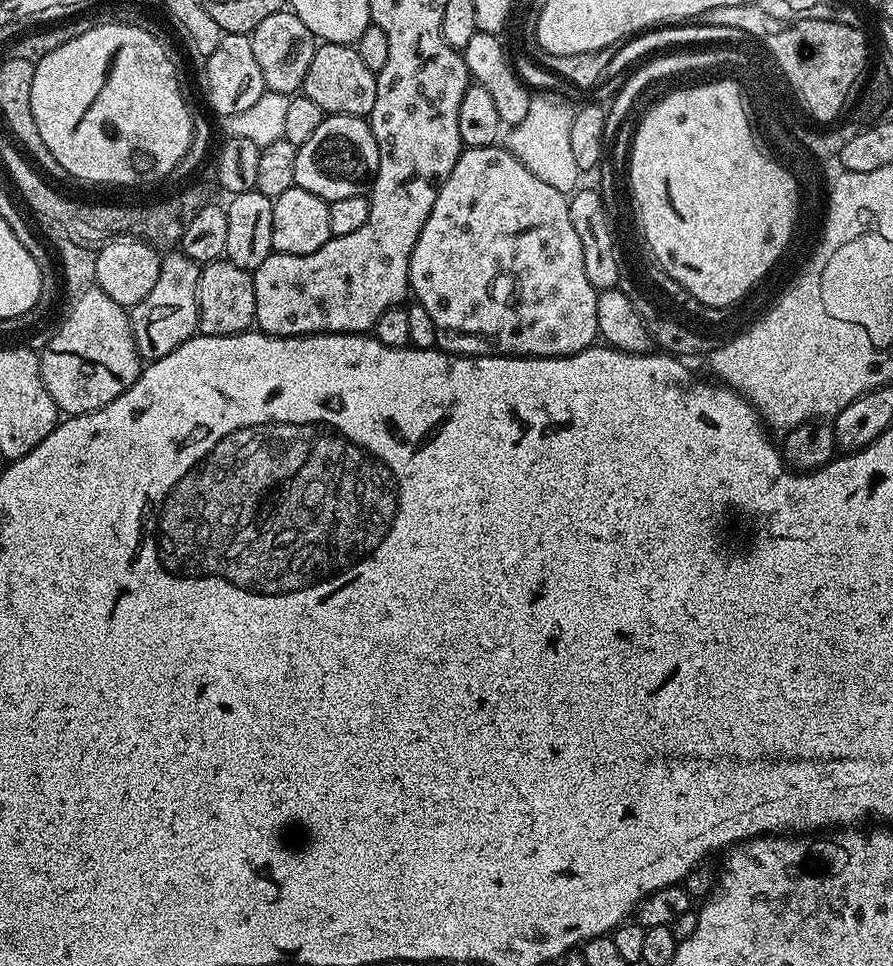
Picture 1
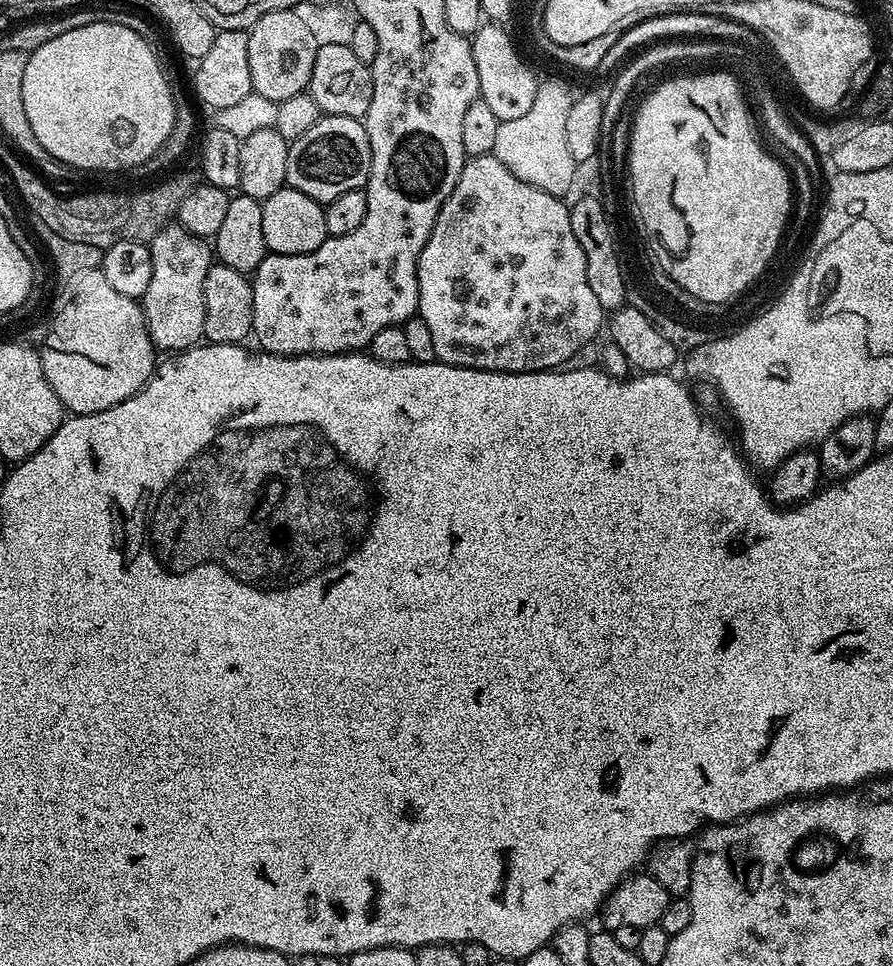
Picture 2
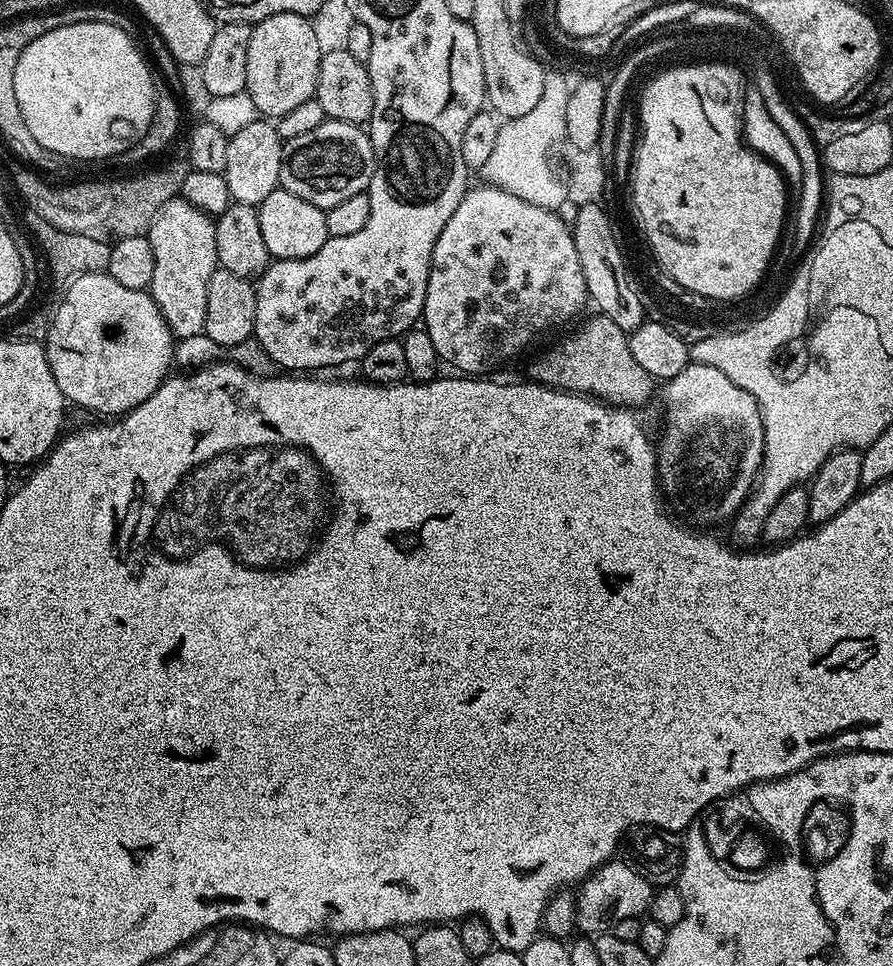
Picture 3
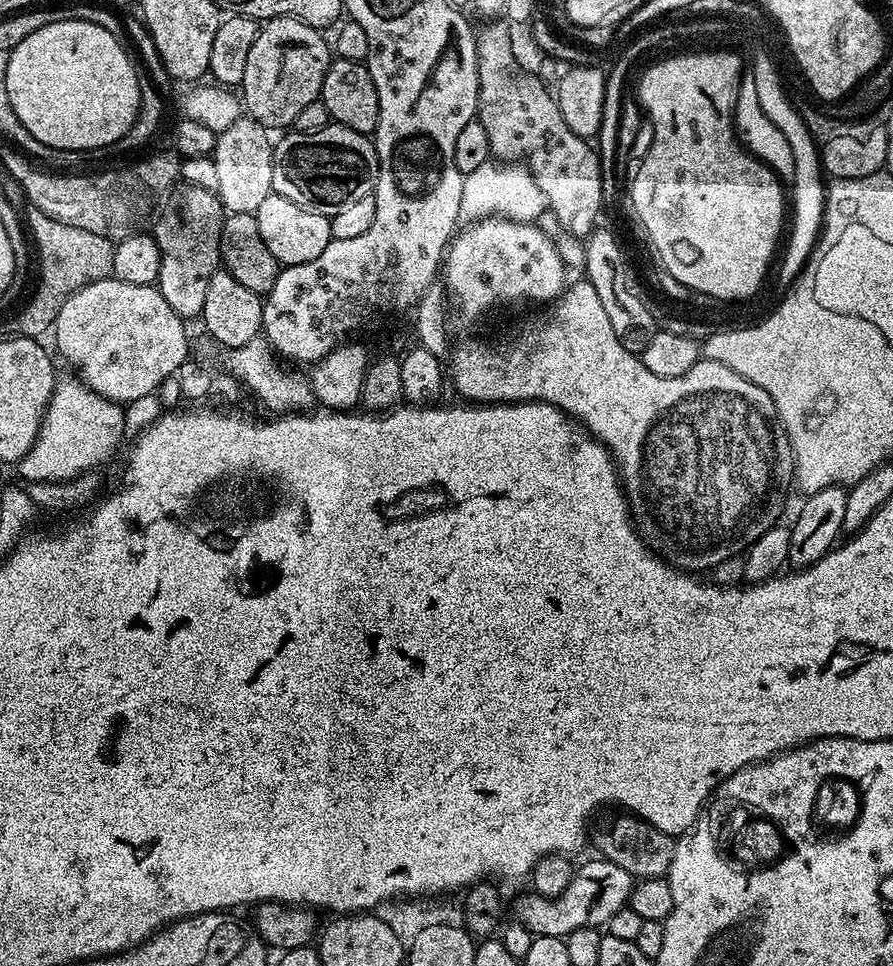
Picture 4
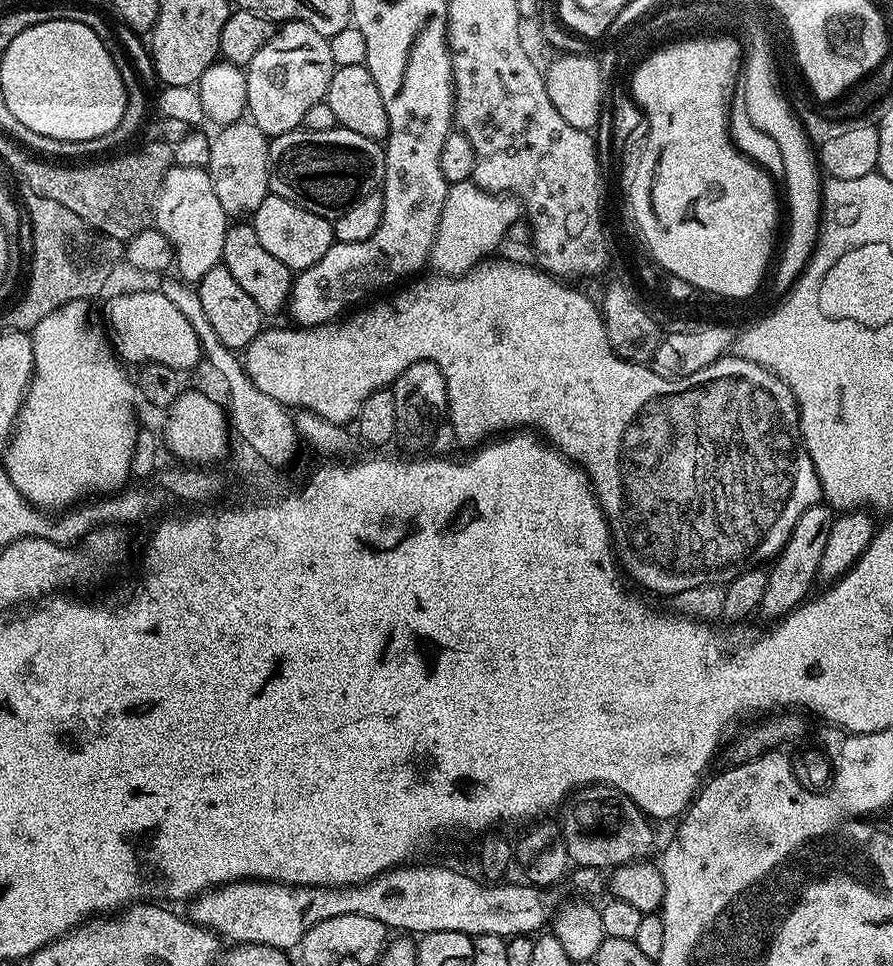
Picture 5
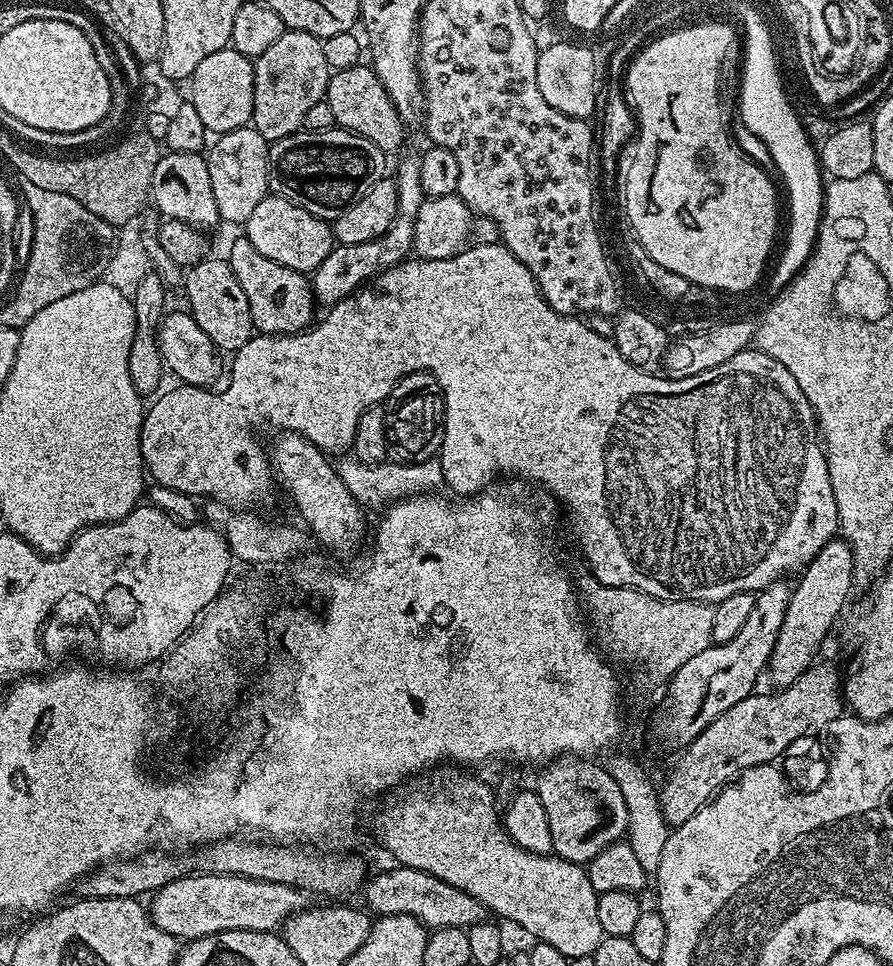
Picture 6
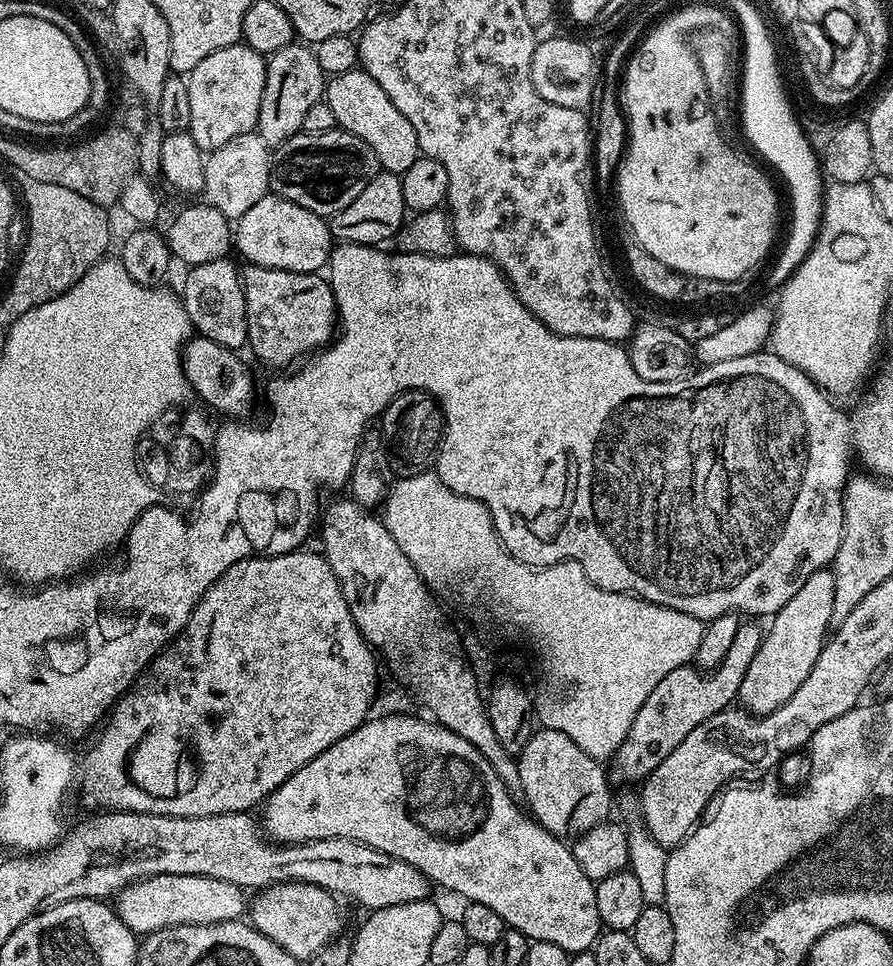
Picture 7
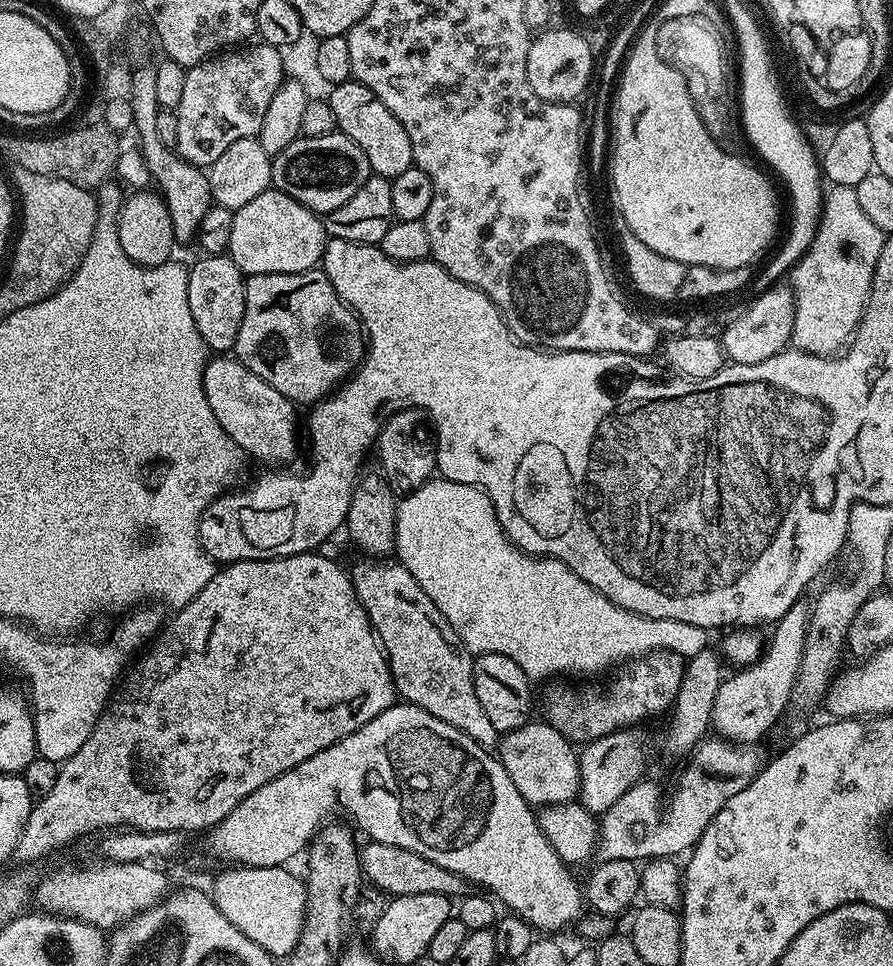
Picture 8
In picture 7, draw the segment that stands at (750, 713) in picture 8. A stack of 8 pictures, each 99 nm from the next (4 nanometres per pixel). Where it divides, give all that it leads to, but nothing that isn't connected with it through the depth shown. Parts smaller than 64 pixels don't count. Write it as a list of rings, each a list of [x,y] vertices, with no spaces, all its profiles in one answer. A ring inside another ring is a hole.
[[[828,568],[818,570],[810,574],[794,598],[771,617],[769,624],[772,625],[763,633],[758,654],[754,654],[754,662],[750,662],[746,678],[742,678],[738,697],[739,703],[752,715],[765,716],[790,702],[794,690],[798,690],[798,686],[806,682],[810,670],[814,670],[818,654],[822,654],[824,642],[833,627],[835,585],[834,574]]]

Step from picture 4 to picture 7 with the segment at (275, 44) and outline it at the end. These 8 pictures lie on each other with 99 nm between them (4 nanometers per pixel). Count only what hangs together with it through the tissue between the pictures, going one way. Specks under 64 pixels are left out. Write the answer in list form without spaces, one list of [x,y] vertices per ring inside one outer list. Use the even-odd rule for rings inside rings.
[[[300,42],[288,44],[273,56],[267,57],[266,90],[262,90],[262,106],[258,110],[258,122],[254,131],[269,146],[285,144],[302,129],[302,122],[310,106],[324,95],[326,77],[311,47]]]

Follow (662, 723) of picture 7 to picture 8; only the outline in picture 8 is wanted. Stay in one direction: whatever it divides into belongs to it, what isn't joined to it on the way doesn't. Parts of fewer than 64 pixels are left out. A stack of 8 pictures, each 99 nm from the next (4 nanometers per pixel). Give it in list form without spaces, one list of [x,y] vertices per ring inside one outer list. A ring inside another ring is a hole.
[[[626,728],[611,732],[609,736],[603,736],[597,740],[589,740],[578,752],[580,758],[580,795],[579,803],[584,805],[584,809],[593,814],[603,814],[630,790],[645,775],[644,767],[648,764],[648,744],[644,741],[644,736],[636,728]]]

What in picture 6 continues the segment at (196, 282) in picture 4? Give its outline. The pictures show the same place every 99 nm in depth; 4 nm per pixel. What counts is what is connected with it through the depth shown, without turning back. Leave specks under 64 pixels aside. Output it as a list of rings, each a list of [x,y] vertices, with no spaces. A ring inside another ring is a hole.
[[[170,152],[161,155],[158,166],[154,168],[151,203],[161,212],[161,217],[181,220],[196,228],[211,230],[221,223],[218,205],[214,202],[214,191],[210,184],[210,172],[206,159],[199,152]]]

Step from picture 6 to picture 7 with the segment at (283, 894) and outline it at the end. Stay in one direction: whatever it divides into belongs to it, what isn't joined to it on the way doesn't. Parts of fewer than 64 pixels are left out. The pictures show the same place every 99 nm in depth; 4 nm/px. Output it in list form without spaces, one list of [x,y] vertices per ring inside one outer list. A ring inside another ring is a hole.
[[[158,874],[127,884],[115,897],[114,907],[130,931],[147,934],[179,924],[221,924],[241,919],[246,912],[246,892],[237,884],[222,882],[218,878]]]

